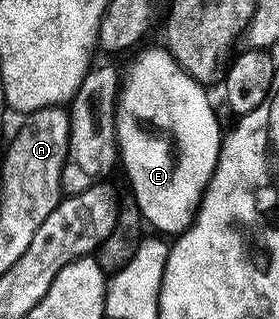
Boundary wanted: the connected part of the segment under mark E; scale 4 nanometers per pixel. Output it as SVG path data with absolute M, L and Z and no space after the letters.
M165 47L146 48L130 65L126 68L126 77L123 75L120 80L120 87L118 90L118 103L114 106L114 133L118 136L118 154L120 157L121 167L126 167L130 171L130 188L134 191L132 200L138 205L142 214L142 219L147 225L150 224L154 228L159 228L159 233L174 232L173 234L181 234L190 227L194 220L194 213L198 210L198 204L202 201L202 193L206 191L208 182L214 173L214 167L218 161L218 155L222 149L222 142L224 139L223 129L218 129L218 116L214 113L214 108L210 105L210 100L206 97L207 89L199 84L184 71L174 59L173 53Z

